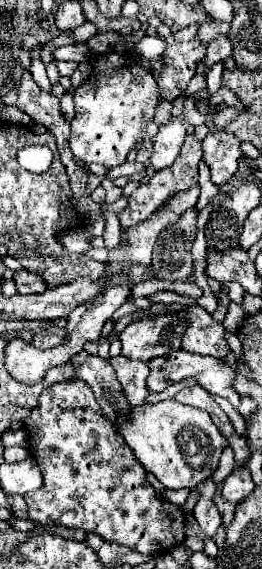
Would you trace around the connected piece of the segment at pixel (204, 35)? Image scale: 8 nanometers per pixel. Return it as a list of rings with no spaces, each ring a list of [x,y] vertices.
[[[207,19],[201,27],[199,27],[199,33],[197,33],[197,39],[199,41],[205,41],[205,43],[211,43],[219,33],[227,33],[229,29],[229,23],[221,23],[217,19]]]

